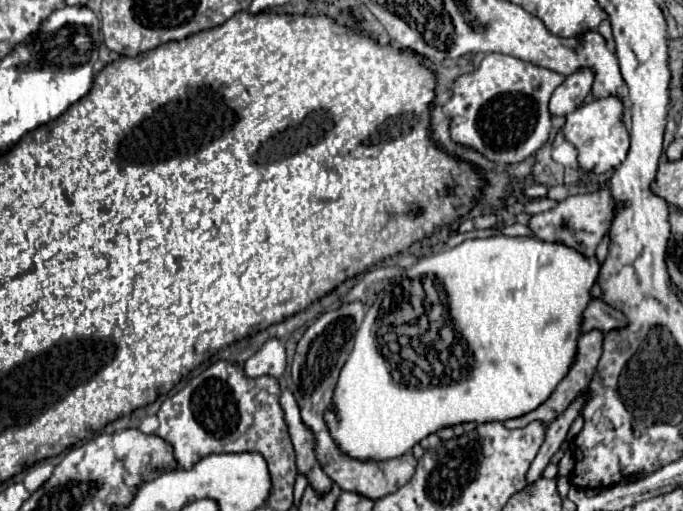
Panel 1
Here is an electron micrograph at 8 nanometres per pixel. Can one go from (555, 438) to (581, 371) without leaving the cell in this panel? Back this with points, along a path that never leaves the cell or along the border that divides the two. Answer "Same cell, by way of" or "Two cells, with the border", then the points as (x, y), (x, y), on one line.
Two cells, with the border (547, 427), (554, 420), (559, 419), (570, 407), (570, 404), (574, 400), (579, 399), (580, 394), (585, 392)

